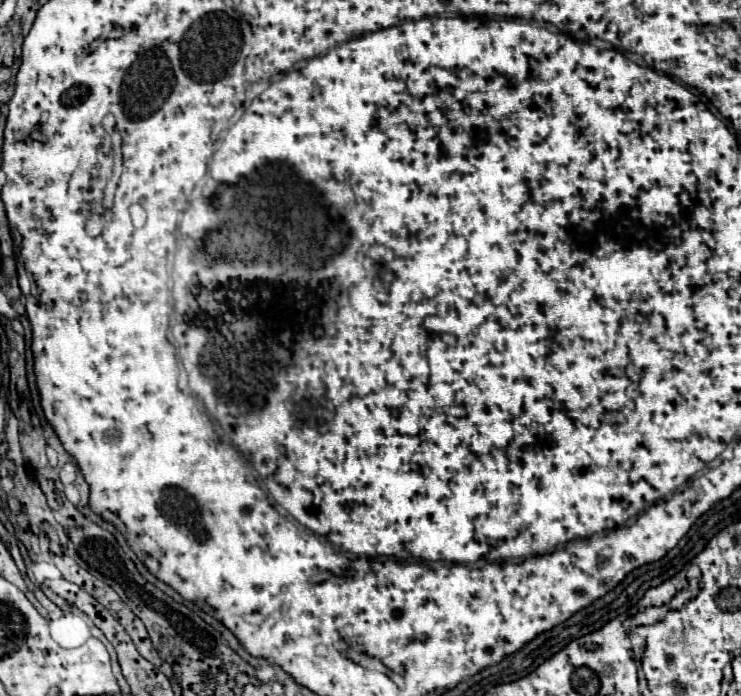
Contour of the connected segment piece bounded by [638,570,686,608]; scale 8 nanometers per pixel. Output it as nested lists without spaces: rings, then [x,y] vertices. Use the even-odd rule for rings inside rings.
[[[682,570],[680,574],[676,574],[674,578],[666,580],[664,584],[660,584],[658,588],[650,588],[644,598],[638,602],[638,608],[648,608],[648,606],[662,606],[662,604],[668,604],[670,598],[682,590],[686,586],[686,572]]]

